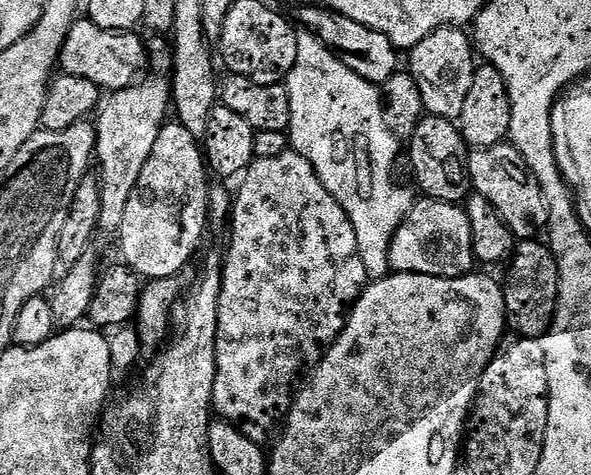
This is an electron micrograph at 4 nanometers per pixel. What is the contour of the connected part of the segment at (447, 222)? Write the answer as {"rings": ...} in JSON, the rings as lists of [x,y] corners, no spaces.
{"rings":[[[418,199],[391,242],[390,269],[394,273],[410,272],[435,278],[459,278],[461,264],[475,264],[473,231],[468,211],[447,202]]]}

